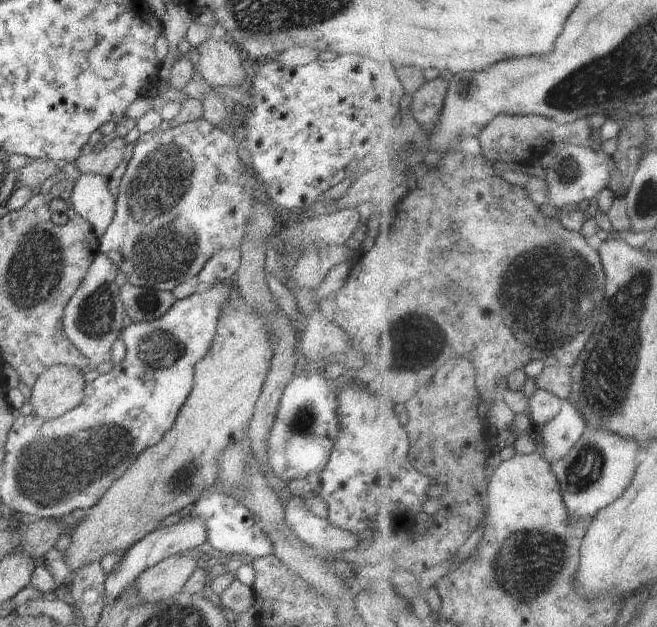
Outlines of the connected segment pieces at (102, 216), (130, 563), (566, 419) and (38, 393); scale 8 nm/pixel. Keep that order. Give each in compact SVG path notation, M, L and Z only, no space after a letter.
M82 175L75 182L70 202L76 214L90 223L98 238L105 233L114 218L115 198L108 189L108 178L100 175Z
M190 515L186 520L169 527L162 527L147 534L142 540L139 540L134 546L131 546L121 560L122 566L116 574L107 576L104 582L105 602L108 599L117 597L122 590L134 583L139 574L142 574L147 568L156 566L161 560L172 555L180 555L184 550L207 546L207 530L205 522L194 515Z
M570 399L564 400L562 412L552 422L543 426L541 438L545 457L551 463L567 458L588 429L585 416L575 403Z
M68 365L46 369L32 387L33 412L42 420L57 419L76 408L84 398L84 371Z

